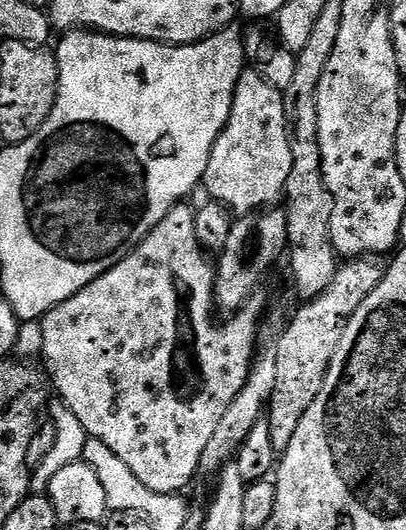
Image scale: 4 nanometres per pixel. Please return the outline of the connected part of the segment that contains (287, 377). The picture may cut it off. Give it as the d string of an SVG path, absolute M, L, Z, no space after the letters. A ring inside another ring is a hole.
M363 255L342 262L331 285L327 285L327 289L323 289L323 293L313 299L302 302L293 320L290 318L286 322L285 330L279 337L279 369L275 376L275 393L267 404L269 440L274 451L283 452L287 445L291 445L291 437L295 437L295 429L299 429L303 413L311 409L311 401L315 401L315 397L319 397L319 389L323 389L329 362L331 357L335 357L335 349L339 349L343 329L349 324L355 309L359 309L375 285L379 285L385 276L386 266L386 260L379 255Z

